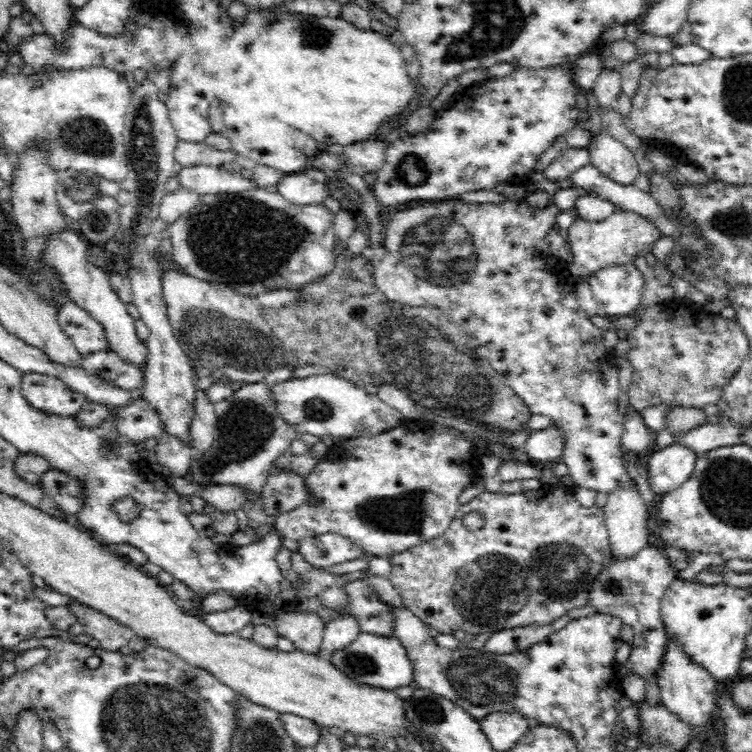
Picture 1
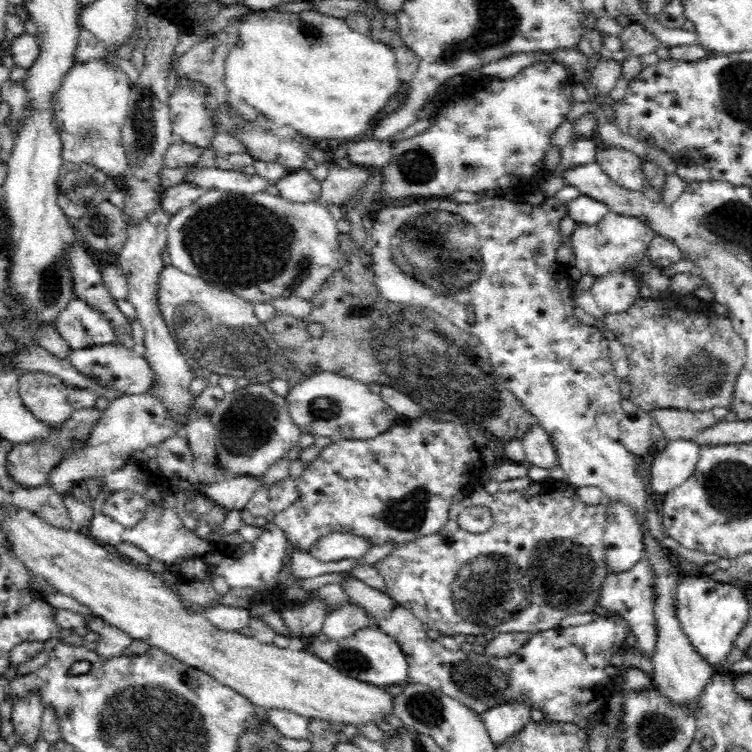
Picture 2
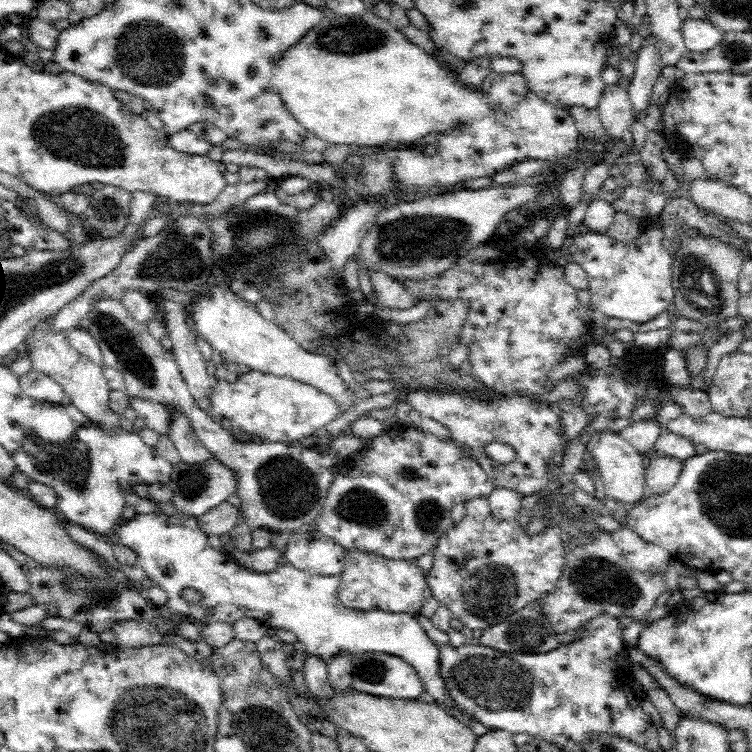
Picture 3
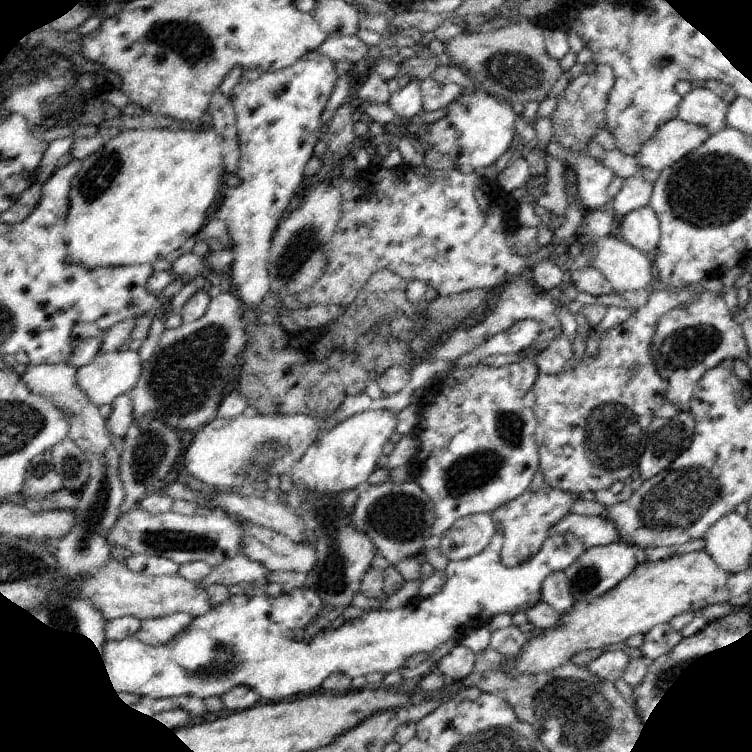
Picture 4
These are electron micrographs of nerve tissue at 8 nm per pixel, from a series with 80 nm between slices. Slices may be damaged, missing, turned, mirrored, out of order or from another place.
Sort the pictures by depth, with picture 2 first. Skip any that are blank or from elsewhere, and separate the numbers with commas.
2, 1, 4, 3

